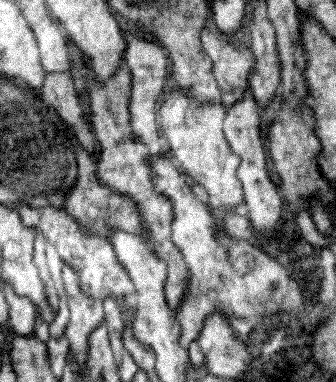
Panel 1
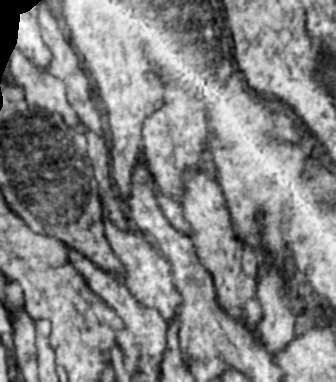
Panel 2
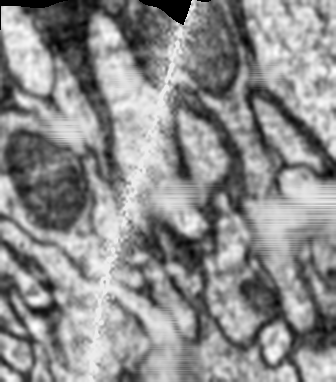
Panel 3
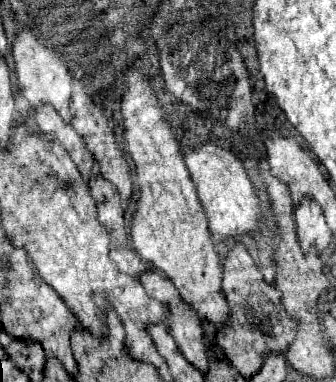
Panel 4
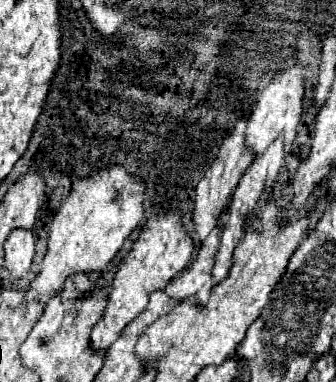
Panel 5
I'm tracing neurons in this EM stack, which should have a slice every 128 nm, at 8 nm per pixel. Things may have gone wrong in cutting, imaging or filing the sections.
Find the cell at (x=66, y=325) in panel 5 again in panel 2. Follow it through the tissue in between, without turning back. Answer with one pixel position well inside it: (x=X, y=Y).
(x=204, y=207)

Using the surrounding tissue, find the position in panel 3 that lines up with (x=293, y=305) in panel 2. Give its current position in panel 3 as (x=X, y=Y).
(x=292, y=290)

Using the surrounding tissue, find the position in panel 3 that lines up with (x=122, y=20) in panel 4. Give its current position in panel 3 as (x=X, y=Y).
(x=119, y=30)

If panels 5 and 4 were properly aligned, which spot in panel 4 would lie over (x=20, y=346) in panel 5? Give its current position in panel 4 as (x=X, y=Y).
(x=315, y=346)

